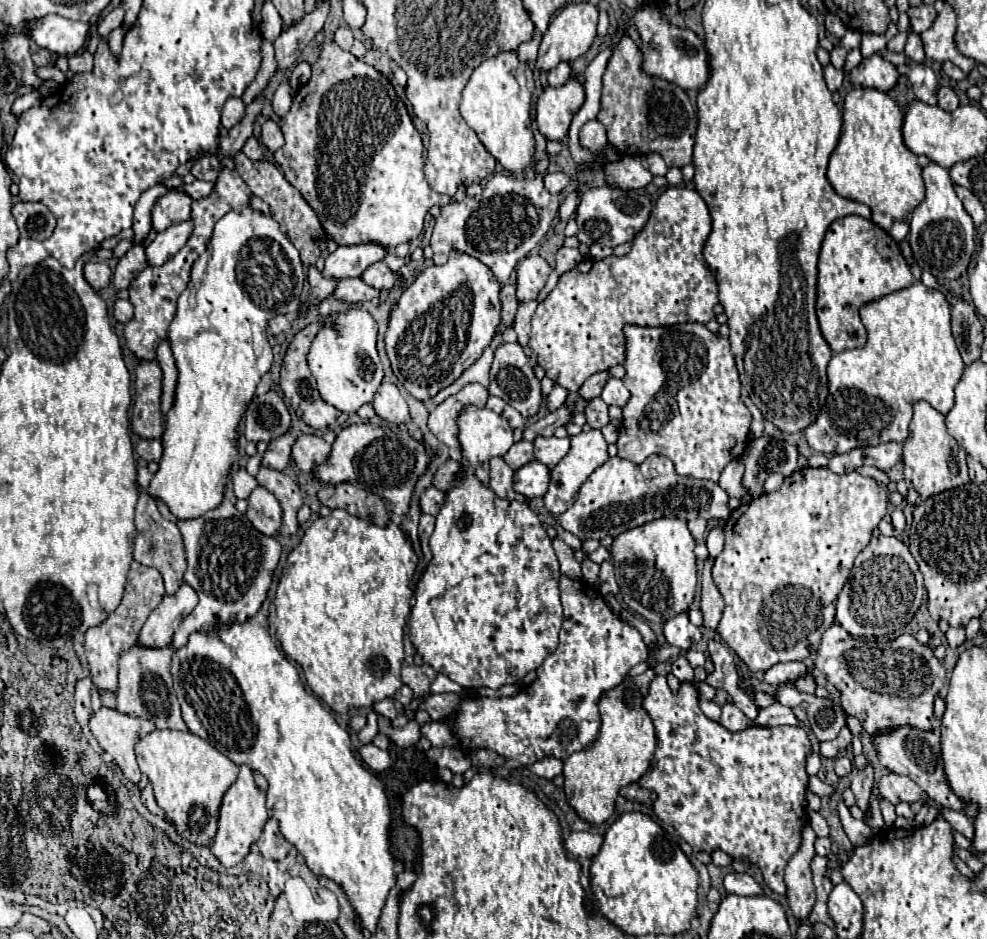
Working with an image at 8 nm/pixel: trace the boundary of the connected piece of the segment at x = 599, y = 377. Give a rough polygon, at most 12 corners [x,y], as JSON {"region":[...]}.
{"region":[[608,371],[594,373],[582,387],[582,399],[600,397]]}

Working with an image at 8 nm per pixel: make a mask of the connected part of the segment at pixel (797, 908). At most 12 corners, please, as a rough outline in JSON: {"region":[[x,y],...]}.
{"region":[[806,825],[802,847],[786,867],[786,899],[796,919],[814,905],[810,861],[816,833]]}

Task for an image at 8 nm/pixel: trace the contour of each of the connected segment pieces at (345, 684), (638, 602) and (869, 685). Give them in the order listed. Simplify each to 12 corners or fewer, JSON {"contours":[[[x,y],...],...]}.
{"contours":[[[342,509],[288,555],[282,651],[332,711],[402,687],[418,557]],[[686,521],[618,535],[622,601],[660,625],[686,613],[698,583]],[[834,623],[814,665],[864,731],[932,729],[942,661]]]}

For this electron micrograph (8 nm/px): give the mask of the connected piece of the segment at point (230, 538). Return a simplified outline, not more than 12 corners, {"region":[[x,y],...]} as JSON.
{"region":[[228,499],[174,521],[200,599],[170,643],[256,617],[280,543]]}

